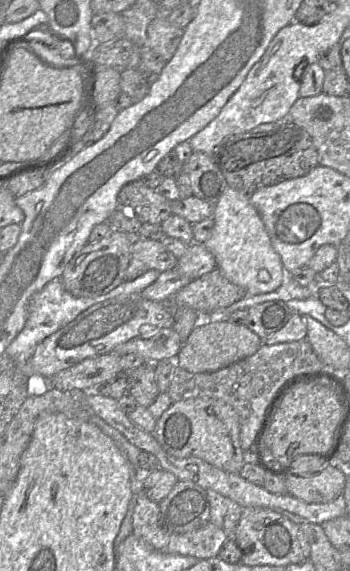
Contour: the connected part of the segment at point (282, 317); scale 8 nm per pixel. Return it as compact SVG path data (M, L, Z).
M281 300L267 301L250 307L245 326L264 343L272 334L282 329L293 311Z

